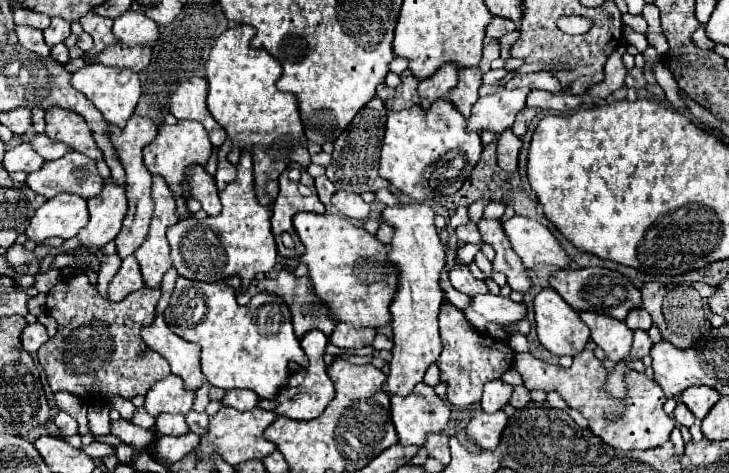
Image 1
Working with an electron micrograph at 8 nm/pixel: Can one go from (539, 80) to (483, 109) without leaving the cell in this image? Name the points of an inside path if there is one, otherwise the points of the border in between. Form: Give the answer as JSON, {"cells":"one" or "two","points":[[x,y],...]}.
{"cells":"two","points":[[506,85],[511,89],[519,87],[528,87],[531,89]]}

